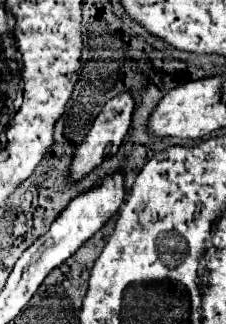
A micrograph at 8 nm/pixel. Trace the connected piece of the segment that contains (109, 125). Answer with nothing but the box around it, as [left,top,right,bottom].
[72,92,134,180]

